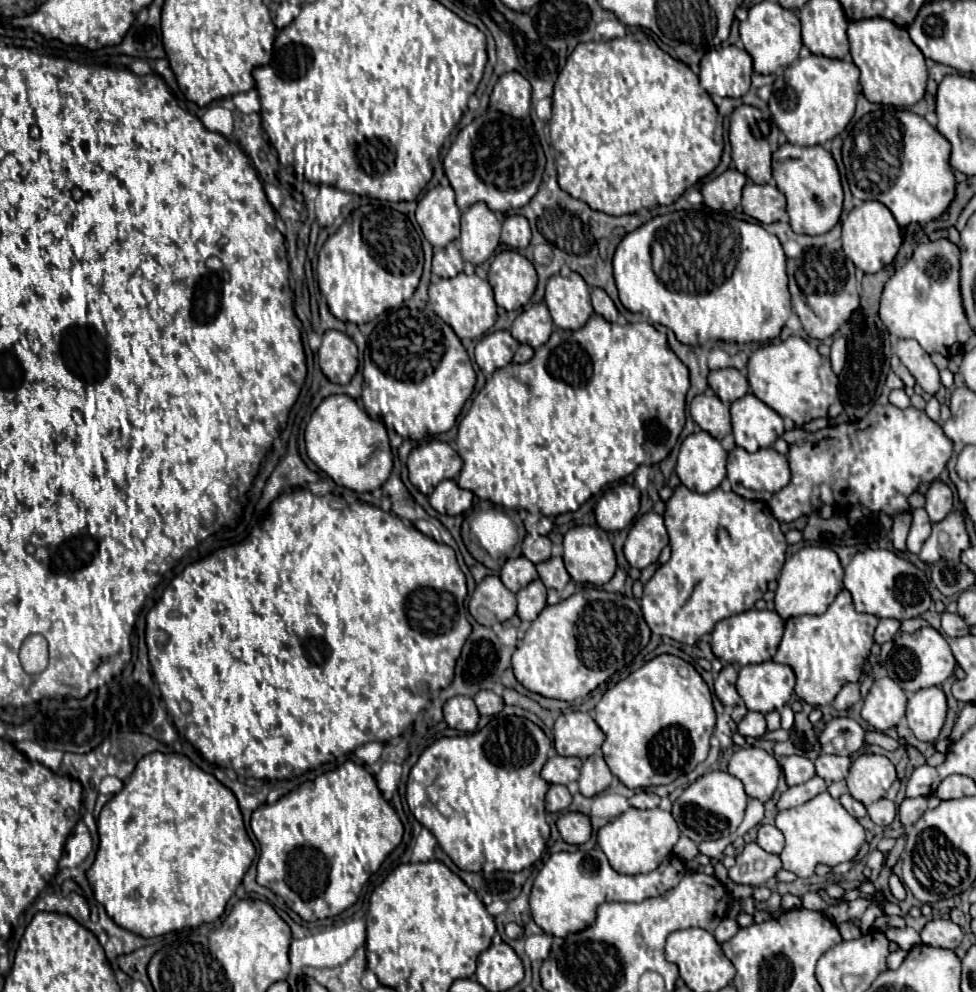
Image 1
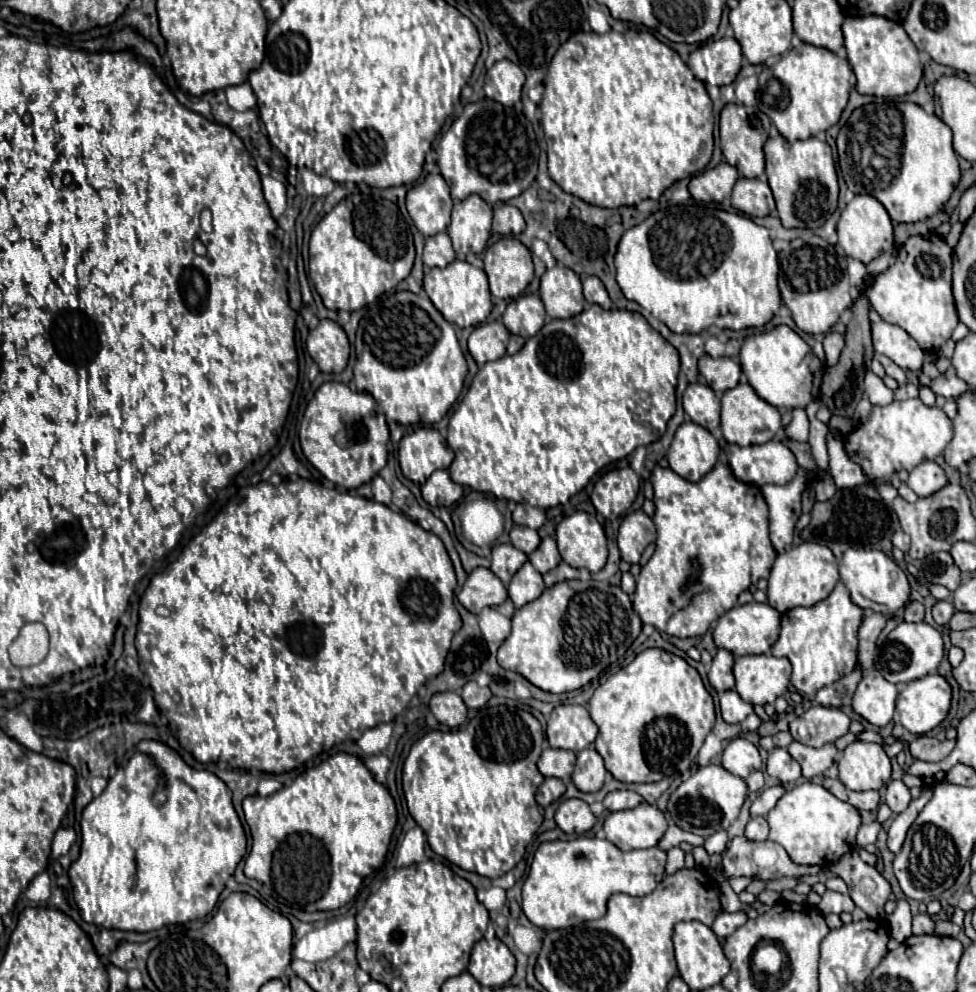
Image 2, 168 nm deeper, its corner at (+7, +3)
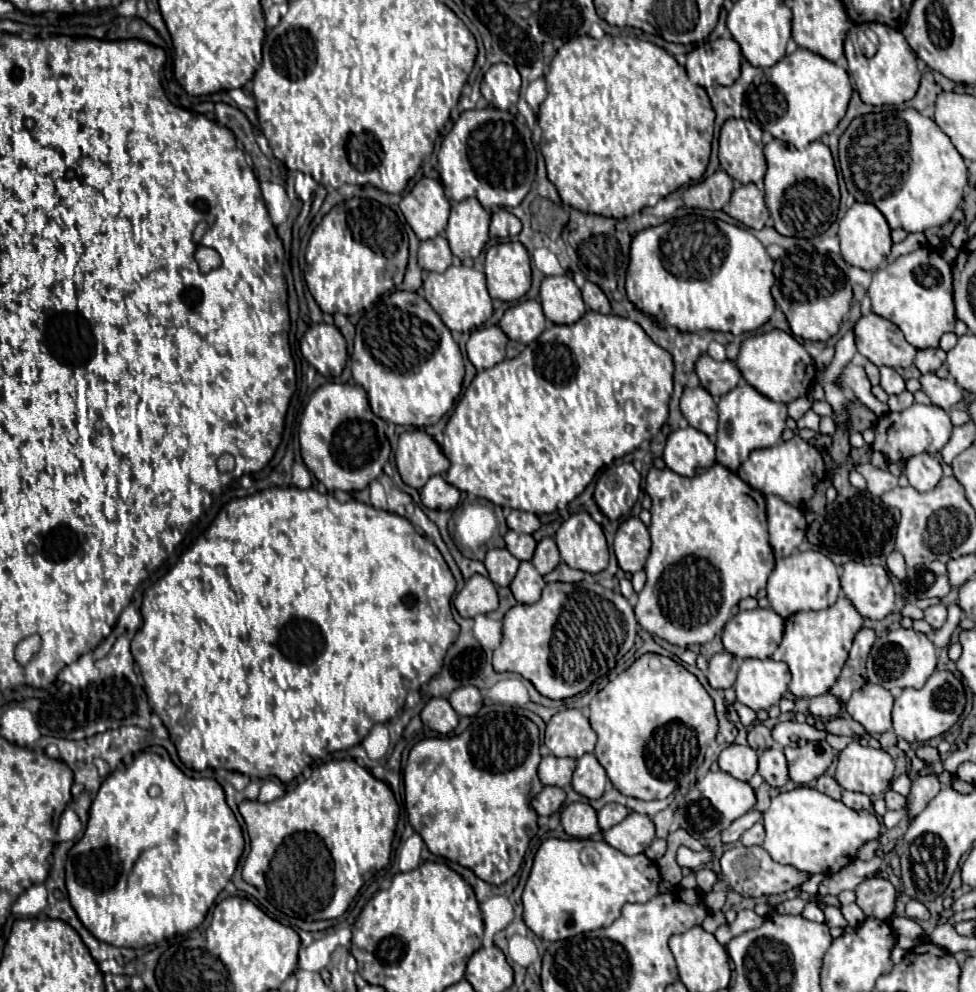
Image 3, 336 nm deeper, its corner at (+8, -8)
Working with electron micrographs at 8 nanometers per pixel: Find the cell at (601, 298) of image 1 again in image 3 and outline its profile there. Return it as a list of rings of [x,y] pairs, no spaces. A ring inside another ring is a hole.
[[[585,282],[585,286],[583,286],[583,300],[585,300],[585,304],[591,310],[595,310],[599,314],[611,314],[609,300],[607,300],[607,296],[603,294],[603,290],[597,284]]]

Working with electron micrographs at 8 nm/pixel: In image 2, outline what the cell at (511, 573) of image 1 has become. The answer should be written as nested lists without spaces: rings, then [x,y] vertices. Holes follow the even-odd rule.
[[[500,543],[492,549],[492,567],[490,569],[496,577],[500,577],[500,581],[504,585],[508,585],[512,575],[524,565],[524,561],[526,561],[526,555],[520,549],[516,549],[510,543]]]

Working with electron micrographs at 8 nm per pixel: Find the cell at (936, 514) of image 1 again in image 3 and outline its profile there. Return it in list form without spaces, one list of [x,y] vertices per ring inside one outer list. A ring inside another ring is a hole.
[[[923,454],[923,456],[913,456],[905,464],[905,474],[909,478],[909,484],[917,492],[929,492],[933,490],[939,480],[941,480],[941,464],[937,462],[935,456]]]

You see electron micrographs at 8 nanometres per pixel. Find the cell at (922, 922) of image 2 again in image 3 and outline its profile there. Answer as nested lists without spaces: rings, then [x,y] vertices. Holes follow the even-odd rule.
[[[895,918],[891,922],[891,928],[895,934],[907,936],[907,938],[919,938],[923,934],[921,924],[917,920],[911,920],[911,918]]]

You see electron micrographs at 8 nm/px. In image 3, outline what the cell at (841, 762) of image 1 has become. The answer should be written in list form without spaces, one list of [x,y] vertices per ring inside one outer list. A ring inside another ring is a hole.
[[[827,742],[807,744],[805,748],[785,748],[787,764],[789,764],[789,778],[795,784],[807,786],[819,776],[833,762],[833,748]]]

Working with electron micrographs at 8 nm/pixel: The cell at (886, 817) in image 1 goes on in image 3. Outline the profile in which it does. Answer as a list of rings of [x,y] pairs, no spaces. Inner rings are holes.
[[[843,790],[843,798],[841,798],[841,802],[843,802],[845,806],[849,806],[851,810],[857,810],[857,812],[861,812],[861,810],[871,810],[871,798],[869,798],[867,794],[859,794],[859,792],[847,792],[847,790]]]

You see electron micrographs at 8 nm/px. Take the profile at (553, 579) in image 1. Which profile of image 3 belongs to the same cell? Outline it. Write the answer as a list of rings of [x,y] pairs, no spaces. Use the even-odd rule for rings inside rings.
[[[543,538],[539,544],[537,544],[537,550],[535,550],[535,556],[531,560],[531,564],[535,566],[535,570],[545,576],[549,572],[553,572],[557,566],[559,566],[561,558],[559,558],[559,550],[555,546],[555,540],[553,538]]]

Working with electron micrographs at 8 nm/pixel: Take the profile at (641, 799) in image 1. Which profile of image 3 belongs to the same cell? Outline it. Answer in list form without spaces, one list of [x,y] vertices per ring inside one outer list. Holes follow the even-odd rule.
[[[605,804],[605,806],[597,812],[601,830],[605,832],[607,828],[611,828],[611,826],[615,826],[615,824],[623,822],[627,814],[629,814],[629,810],[627,810],[625,806],[621,806],[621,804]]]

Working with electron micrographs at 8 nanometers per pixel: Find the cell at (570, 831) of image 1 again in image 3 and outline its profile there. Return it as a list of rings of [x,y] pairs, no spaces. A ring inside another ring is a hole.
[[[573,802],[561,810],[561,824],[571,838],[591,838],[601,830],[595,810],[583,802]]]

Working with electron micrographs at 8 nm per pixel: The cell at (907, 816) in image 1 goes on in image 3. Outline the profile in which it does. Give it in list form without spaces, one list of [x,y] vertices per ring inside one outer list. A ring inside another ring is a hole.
[[[895,790],[885,792],[885,802],[887,802],[887,810],[903,810],[907,804],[907,800],[901,794],[897,794]]]

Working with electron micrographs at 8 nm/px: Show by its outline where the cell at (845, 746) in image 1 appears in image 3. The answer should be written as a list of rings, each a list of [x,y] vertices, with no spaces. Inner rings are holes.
[[[781,722],[777,724],[773,730],[773,740],[781,746],[805,746],[807,742],[815,742],[815,740],[825,740],[827,738],[827,732],[825,730],[819,730],[807,722],[799,724],[799,722]]]

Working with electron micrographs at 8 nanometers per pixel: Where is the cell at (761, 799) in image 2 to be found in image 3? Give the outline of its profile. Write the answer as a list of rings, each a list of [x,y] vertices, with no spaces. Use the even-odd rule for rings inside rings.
[[[749,810],[747,814],[743,814],[741,818],[737,818],[723,834],[721,834],[721,840],[723,842],[737,842],[739,838],[741,838],[741,834],[745,832],[745,830],[749,830],[755,822],[759,822],[763,818],[763,814],[761,812],[757,812],[757,810]]]

